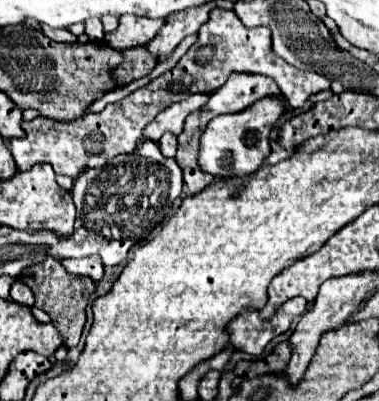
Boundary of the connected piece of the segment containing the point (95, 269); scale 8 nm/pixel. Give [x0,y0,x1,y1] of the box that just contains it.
[62,255,104,283]

